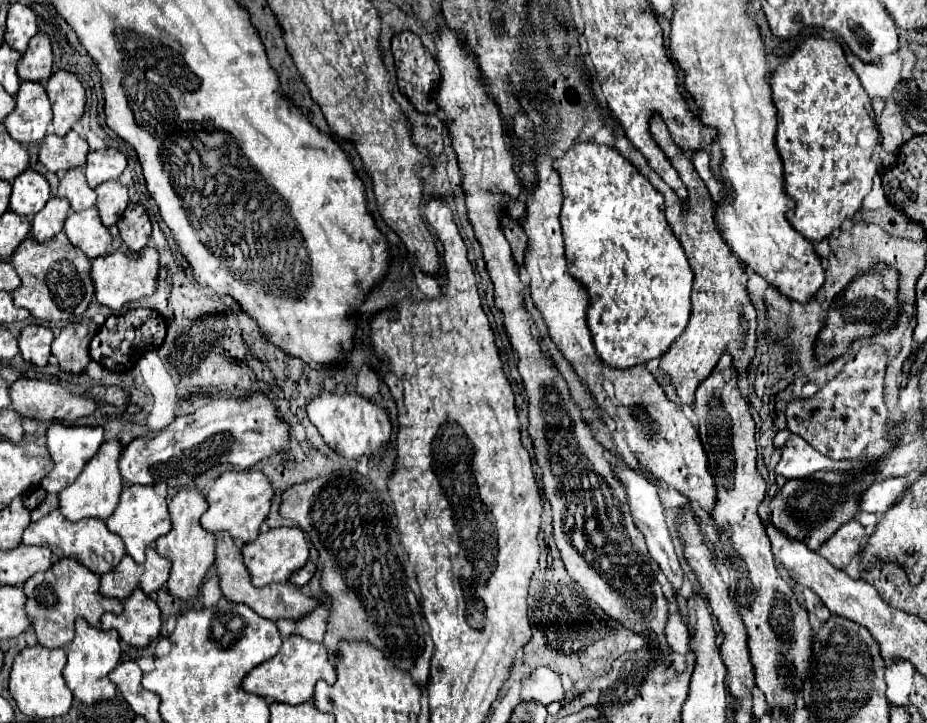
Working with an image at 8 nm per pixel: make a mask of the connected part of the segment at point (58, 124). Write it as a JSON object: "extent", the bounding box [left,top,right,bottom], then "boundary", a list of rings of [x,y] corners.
{"extent":[46,70,84,136],"boundary":[[[58,70],[52,74],[52,78],[48,78],[46,92],[54,112],[54,132],[64,136],[84,114],[84,88],[74,74]]]}

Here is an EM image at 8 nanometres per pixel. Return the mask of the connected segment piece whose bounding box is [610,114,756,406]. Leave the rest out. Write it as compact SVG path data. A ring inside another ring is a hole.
M652 114L650 134L656 140L656 144L666 152L666 158L670 158L672 166L680 174L680 178L688 190L686 200L680 200L680 196L672 188L668 188L668 184L648 166L648 160L640 152L636 152L636 148L628 142L622 128L614 120L610 120L610 126L616 132L614 134L614 138L616 138L614 148L624 158L628 158L652 182L652 186L656 190L660 190L664 194L664 198L666 198L666 220L672 226L676 238L680 240L680 244L688 256L690 268L694 272L694 286L692 286L692 298L690 298L692 300L692 312L690 312L688 326L686 326L684 334L680 336L680 340L676 340L660 358L660 370L672 378L672 384L676 386L680 400L684 404L692 406L696 386L712 372L712 368L716 366L718 358L724 352L732 354L738 372L748 368L748 364L754 356L756 310L754 310L754 306L748 298L748 292L746 292L748 274L742 268L742 264L738 262L738 258L732 254L728 244L724 244L724 240L722 240L722 236L714 224L712 196L710 196L706 184L702 182L702 178L696 174L690 156L684 154L682 148L676 146L676 142L668 134L664 120L658 114ZM684 204L686 204L686 212L684 212Z

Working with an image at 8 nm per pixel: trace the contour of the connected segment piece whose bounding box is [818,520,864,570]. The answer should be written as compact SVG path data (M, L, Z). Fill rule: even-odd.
M852 520L846 522L844 526L840 526L840 530L836 530L822 546L820 546L820 554L836 568L844 568L850 564L850 560L858 554L860 544L864 538L864 528Z

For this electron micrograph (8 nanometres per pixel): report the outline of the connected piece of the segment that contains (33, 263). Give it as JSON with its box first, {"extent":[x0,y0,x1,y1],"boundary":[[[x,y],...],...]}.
{"extent":[12,232,92,322],"boundary":[[[64,232],[54,236],[48,242],[34,242],[32,238],[26,238],[20,248],[16,248],[12,256],[12,266],[18,272],[22,286],[12,292],[16,306],[30,310],[34,318],[46,320],[46,322],[76,322],[80,320],[80,314],[88,308],[92,302],[92,278],[90,278],[90,260],[82,254],[82,250],[76,250],[66,238]]]}

